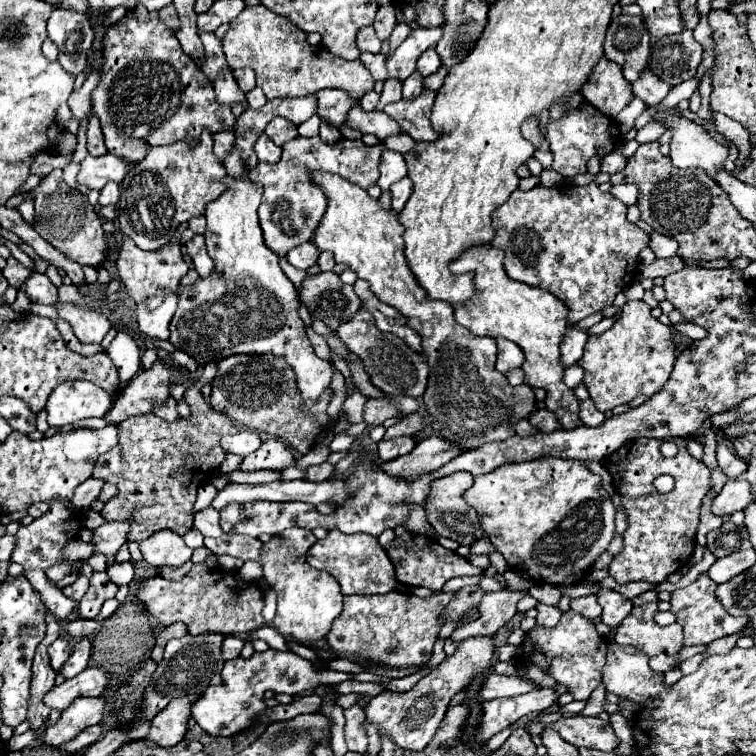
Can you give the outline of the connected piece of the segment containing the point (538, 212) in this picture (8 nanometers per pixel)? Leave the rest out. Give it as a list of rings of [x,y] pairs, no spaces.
[[[597,183],[587,187],[577,185],[557,185],[557,187],[533,187],[531,191],[513,191],[511,197],[495,209],[491,215],[491,225],[495,229],[495,237],[491,241],[493,247],[505,251],[505,271],[511,279],[527,283],[539,289],[551,289],[553,295],[567,305],[569,319],[573,325],[609,305],[619,291],[631,285],[637,275],[637,255],[649,243],[649,235],[641,231],[637,225],[627,221],[627,205],[615,199],[611,193],[603,193]]]

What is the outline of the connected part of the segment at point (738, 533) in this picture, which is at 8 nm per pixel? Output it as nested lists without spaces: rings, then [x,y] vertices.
[[[725,521],[719,529],[713,529],[707,533],[707,549],[711,549],[711,553],[717,559],[731,555],[739,549],[751,549],[747,527]]]

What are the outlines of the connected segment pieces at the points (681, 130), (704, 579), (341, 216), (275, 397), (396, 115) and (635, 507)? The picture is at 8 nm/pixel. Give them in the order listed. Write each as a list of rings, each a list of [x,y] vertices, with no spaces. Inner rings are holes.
[[[657,105],[653,121],[673,131],[671,161],[675,167],[703,167],[711,177],[715,177],[717,171],[723,167],[727,149],[715,143],[703,127],[681,117],[675,109],[663,105]]]
[[[701,575],[695,583],[677,589],[671,595],[671,613],[675,613],[677,623],[683,625],[683,635],[685,635],[685,645],[707,645],[711,641],[715,641],[717,637],[727,637],[733,633],[739,633],[745,625],[747,625],[747,617],[733,617],[725,611],[725,607],[715,601],[715,587],[717,583],[713,583],[707,575]]]
[[[315,173],[313,179],[329,199],[327,213],[323,215],[323,221],[315,231],[313,243],[321,251],[331,251],[337,263],[347,263],[357,273],[359,279],[367,279],[371,283],[371,291],[383,303],[395,307],[407,319],[407,327],[415,329],[421,335],[423,353],[427,355],[427,363],[431,367],[429,385],[423,395],[423,407],[427,411],[427,421],[433,433],[437,437],[443,437],[445,441],[455,441],[455,445],[459,445],[463,453],[471,449],[479,449],[479,445],[487,441],[501,441],[501,437],[513,437],[517,421],[529,419],[531,413],[537,409],[537,403],[535,403],[533,389],[529,385],[511,387],[507,383],[507,377],[495,369],[495,353],[497,353],[495,339],[473,337],[469,329],[455,323],[453,307],[447,301],[431,301],[427,297],[427,291],[415,281],[415,275],[411,273],[407,259],[403,257],[403,225],[399,223],[393,211],[381,209],[377,199],[369,197],[365,189],[359,189],[357,185],[349,183],[339,175]]]
[[[243,353],[221,359],[217,363],[217,375],[211,381],[211,387],[211,407],[215,411],[225,413],[237,425],[245,425],[247,429],[283,439],[301,455],[313,449],[321,433],[331,429],[331,419],[327,415],[327,405],[333,399],[331,387],[327,387],[323,397],[319,397],[315,409],[299,411],[301,397],[299,387],[295,385],[295,373],[291,373],[291,367],[283,361],[283,357],[275,357],[271,353]]]
[[[423,89],[423,93],[417,99],[401,99],[397,103],[387,105],[387,109],[383,109],[391,119],[395,119],[401,127],[401,131],[405,135],[409,135],[411,139],[415,139],[417,143],[425,141],[435,141],[439,133],[431,127],[429,115],[433,109],[433,101],[435,101],[435,91]]]
[[[671,437],[679,447],[677,457],[667,459],[659,447],[663,439],[639,439],[627,441],[611,457],[603,457],[601,465],[611,473],[617,493],[627,515],[627,529],[623,533],[623,551],[609,565],[609,573],[617,583],[647,581],[663,583],[667,575],[681,571],[689,565],[695,549],[695,533],[699,525],[701,499],[709,493],[709,469],[703,461],[693,459],[687,451],[683,437]],[[659,475],[671,475],[675,489],[671,493],[659,493],[653,487],[653,479]]]

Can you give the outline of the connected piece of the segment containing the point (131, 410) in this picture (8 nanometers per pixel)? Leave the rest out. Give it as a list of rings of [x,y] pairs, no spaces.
[[[157,361],[151,369],[137,373],[123,391],[117,393],[111,411],[105,415],[109,425],[119,425],[131,415],[153,413],[153,403],[163,403],[169,397],[169,385],[181,373]]]

